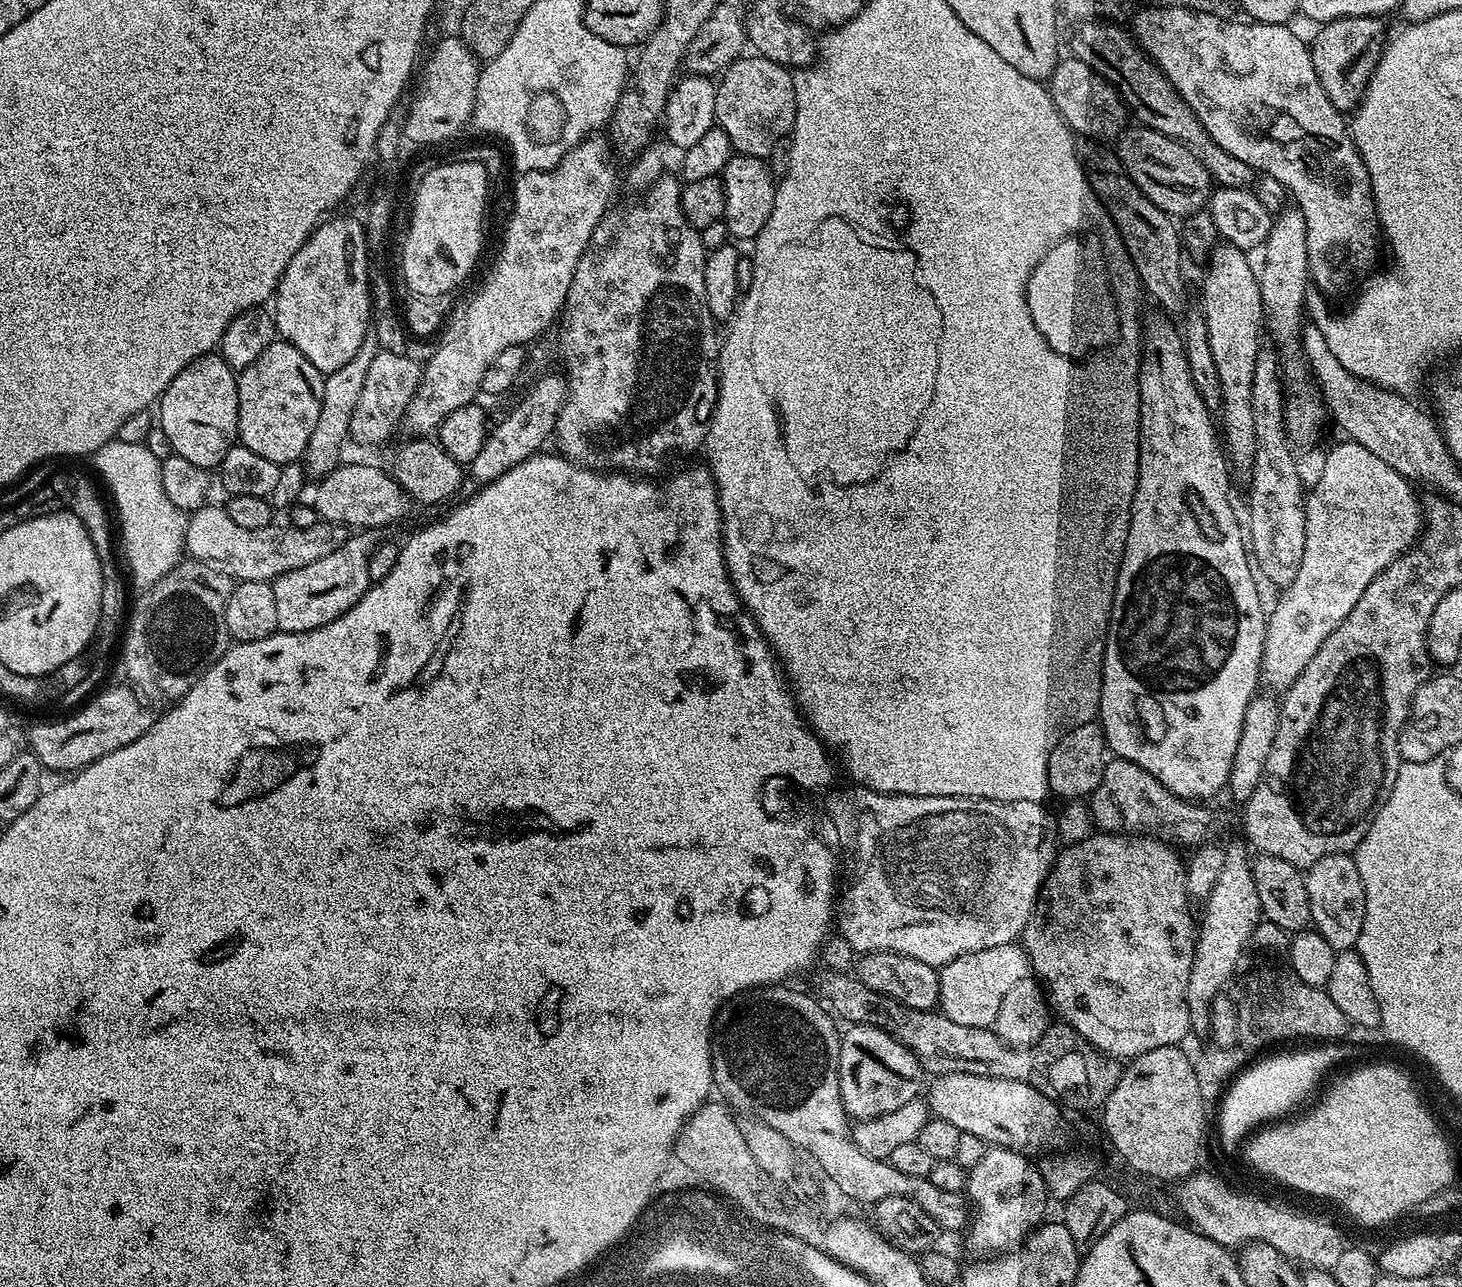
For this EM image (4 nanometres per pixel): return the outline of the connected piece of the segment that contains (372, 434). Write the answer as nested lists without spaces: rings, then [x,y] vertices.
[[[380,351],[374,358],[370,370],[366,373],[362,394],[359,395],[350,421],[348,436],[351,443],[380,444],[391,438],[396,427],[401,427],[404,412],[416,396],[422,371],[421,361],[411,360],[409,356],[405,353]]]

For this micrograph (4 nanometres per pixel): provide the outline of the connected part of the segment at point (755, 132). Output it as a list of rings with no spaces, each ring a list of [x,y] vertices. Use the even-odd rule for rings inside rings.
[[[759,54],[741,55],[725,68],[716,85],[715,127],[726,130],[733,153],[742,156],[771,157],[780,139],[791,133],[796,121],[796,95],[792,72]]]

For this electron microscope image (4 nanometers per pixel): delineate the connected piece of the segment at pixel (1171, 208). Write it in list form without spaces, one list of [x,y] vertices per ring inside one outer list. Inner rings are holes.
[[[1125,127],[1120,133],[1114,153],[1142,194],[1171,218],[1183,218],[1201,211],[1214,191],[1214,181],[1206,166],[1181,140],[1153,128],[1132,127]]]

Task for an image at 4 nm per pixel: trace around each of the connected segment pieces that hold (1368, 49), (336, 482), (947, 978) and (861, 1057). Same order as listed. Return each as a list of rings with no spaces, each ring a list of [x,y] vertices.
[[[1351,16],[1331,20],[1329,24],[1319,25],[1317,34],[1310,40],[1310,51],[1318,82],[1326,90],[1326,98],[1337,110],[1351,113],[1364,96],[1368,79],[1380,61],[1386,43],[1385,21],[1378,16]]]
[[[341,463],[315,486],[314,507],[321,521],[342,524],[352,530],[381,530],[387,524],[396,524],[411,508],[413,501],[402,490],[391,471],[375,468],[372,464]]]
[[[1016,942],[959,956],[939,969],[939,1009],[962,1026],[993,1027],[1005,995],[1018,981],[1029,977],[1030,971],[1028,953]]]
[[[853,1024],[843,1029],[838,1058],[840,1097],[853,1121],[873,1120],[898,1110],[898,1106],[906,1106],[906,1102],[921,1095],[920,1079],[925,1076],[916,1055],[890,1034],[869,1024]]]

